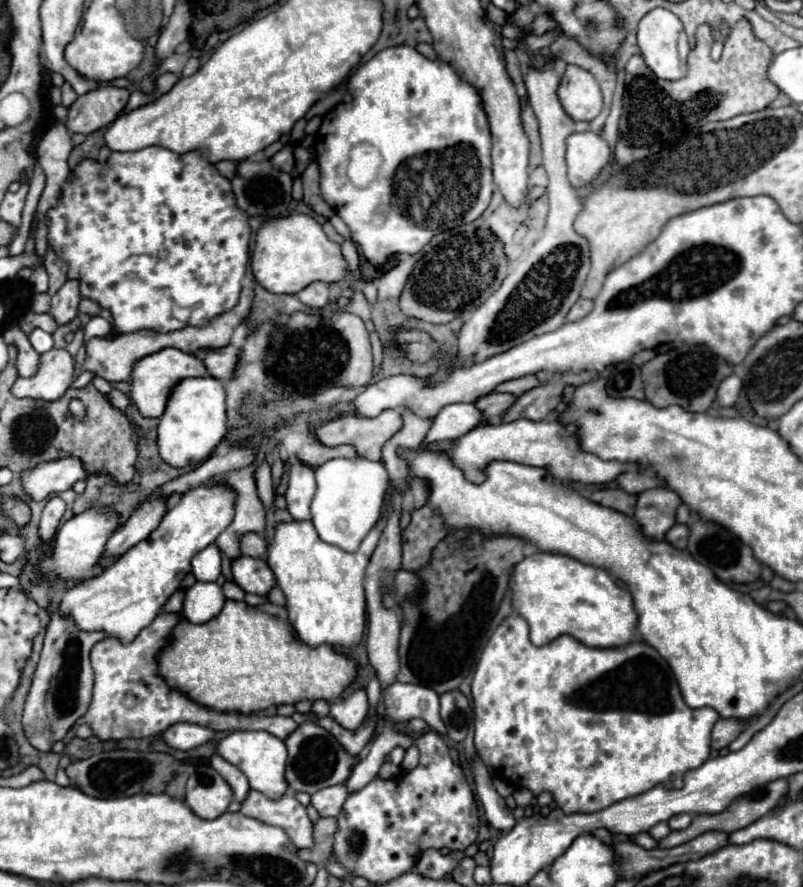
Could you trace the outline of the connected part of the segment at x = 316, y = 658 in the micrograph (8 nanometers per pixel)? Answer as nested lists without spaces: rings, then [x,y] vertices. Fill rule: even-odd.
[[[226,601],[224,609],[210,619],[208,623],[194,625],[182,621],[176,625],[172,633],[172,641],[166,651],[160,655],[160,675],[174,689],[180,689],[196,703],[212,707],[216,711],[240,711],[240,713],[256,713],[264,711],[272,705],[298,703],[298,701],[334,701],[342,695],[342,691],[356,679],[358,665],[352,657],[336,653],[330,645],[322,647],[306,647],[296,635],[294,627],[290,627],[286,609],[274,605],[270,601],[250,607],[244,601]]]

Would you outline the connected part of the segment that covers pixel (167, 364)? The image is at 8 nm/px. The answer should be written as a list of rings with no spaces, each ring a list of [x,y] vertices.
[[[174,347],[162,349],[154,355],[140,359],[134,365],[134,371],[132,371],[132,401],[136,403],[138,411],[144,417],[160,417],[166,411],[166,403],[170,399],[174,385],[178,385],[182,379],[188,379],[188,377],[206,377],[206,367],[202,367],[202,361],[196,355],[184,353],[184,351],[174,349]]]

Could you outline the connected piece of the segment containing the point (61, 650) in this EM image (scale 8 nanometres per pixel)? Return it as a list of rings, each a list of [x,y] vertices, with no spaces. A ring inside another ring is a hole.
[[[48,605],[48,627],[40,663],[34,673],[34,681],[24,705],[24,733],[28,741],[42,753],[48,753],[56,741],[62,741],[68,729],[86,713],[92,697],[92,667],[90,667],[90,649],[94,643],[106,637],[106,631],[86,633],[80,631],[70,619],[70,615],[60,615],[60,605]]]

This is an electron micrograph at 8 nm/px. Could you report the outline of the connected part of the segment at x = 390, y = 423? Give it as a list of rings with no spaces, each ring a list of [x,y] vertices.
[[[396,409],[382,411],[380,415],[370,417],[370,419],[342,413],[342,415],[338,415],[336,419],[330,419],[330,421],[326,421],[324,425],[318,425],[318,427],[314,429],[314,437],[316,437],[322,445],[328,445],[328,447],[336,447],[336,445],[350,443],[350,445],[356,447],[356,451],[358,451],[360,457],[378,461],[378,459],[380,459],[380,449],[382,449],[382,445],[384,445],[400,427],[402,427],[402,417],[400,417],[400,413],[398,413]]]

